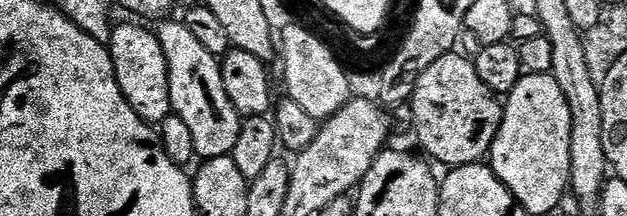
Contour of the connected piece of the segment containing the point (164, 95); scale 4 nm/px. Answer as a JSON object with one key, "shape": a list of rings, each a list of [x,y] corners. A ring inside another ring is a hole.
{"shape":[[[143,23],[120,24],[111,29],[110,51],[114,62],[114,74],[126,102],[147,124],[159,126],[163,120],[173,115],[170,102],[170,74],[162,42],[155,31],[143,28]]]}

